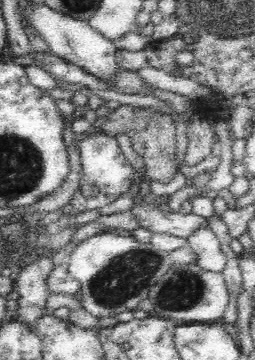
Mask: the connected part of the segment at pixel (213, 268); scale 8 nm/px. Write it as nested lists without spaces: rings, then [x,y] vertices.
[[[209,227],[198,229],[194,235],[187,240],[195,255],[195,264],[204,271],[221,273],[226,265],[226,256],[220,248],[220,241]]]

